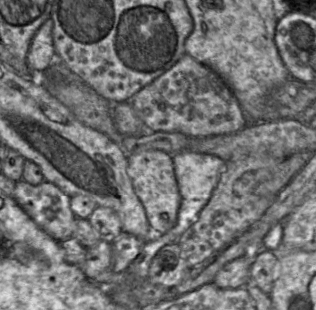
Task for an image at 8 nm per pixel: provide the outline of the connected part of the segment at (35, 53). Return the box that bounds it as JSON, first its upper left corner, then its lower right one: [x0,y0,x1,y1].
[27,20,55,73]

